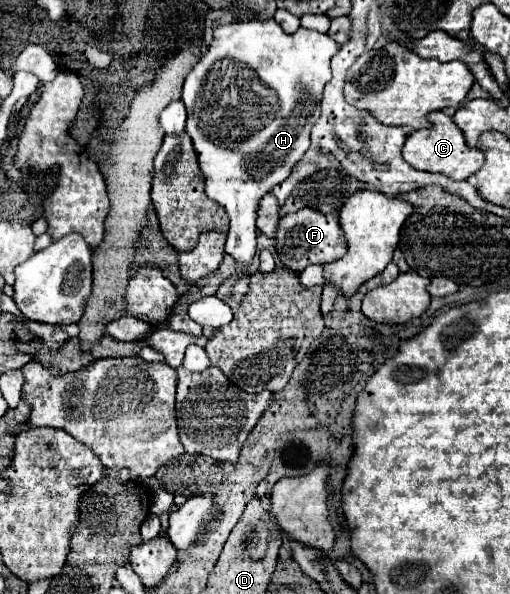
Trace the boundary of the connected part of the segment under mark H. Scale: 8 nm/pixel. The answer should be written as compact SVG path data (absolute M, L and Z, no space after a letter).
M250 20L250 22L234 22L228 26L220 26L214 30L214 40L208 46L208 50L202 54L200 62L192 68L192 72L186 76L186 80L208 80L208 112L206 114L190 114L188 112L188 120L186 120L186 134L192 138L194 142L194 150L198 154L198 162L200 168L204 172L206 178L206 196L212 198L214 202L218 202L220 206L224 206L228 218L230 218L230 230L228 230L228 238L226 238L226 252L238 262L238 280L234 284L234 292L230 294L232 302L240 304L244 294L248 292L250 286L250 266L252 266L252 258L256 254L256 212L258 212L258 202L264 194L268 194L276 184L280 184L282 180L286 180L294 168L294 164L304 156L304 152L310 146L310 128L316 124L316 120L320 118L320 100L322 100L322 90L326 86L326 82L332 78L330 74L330 60L332 56L340 50L340 44L336 44L332 38L328 38L328 34L320 34L316 30L308 30L308 28L298 28L294 34L286 34L274 20Z

